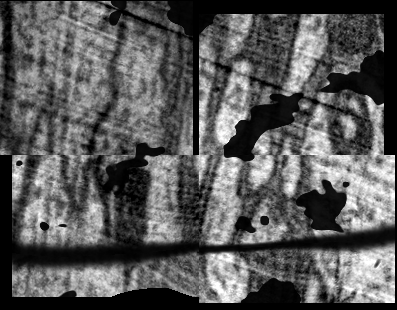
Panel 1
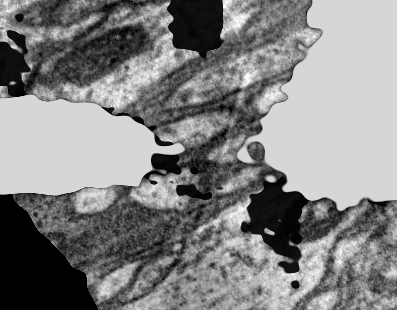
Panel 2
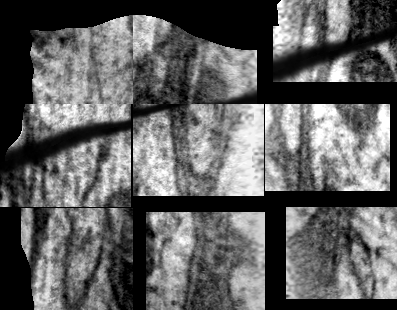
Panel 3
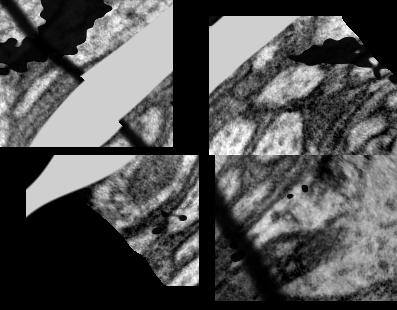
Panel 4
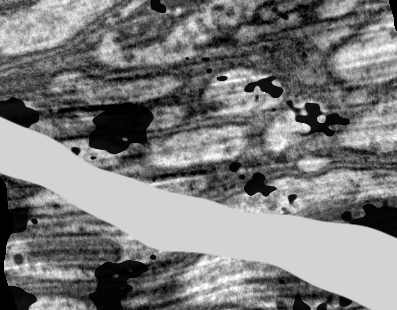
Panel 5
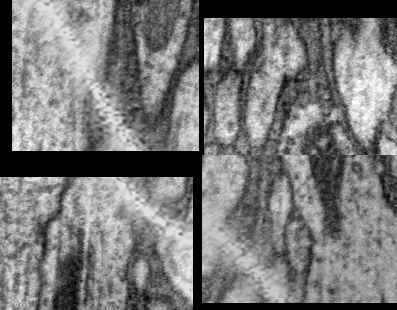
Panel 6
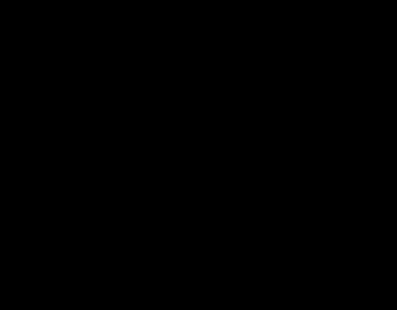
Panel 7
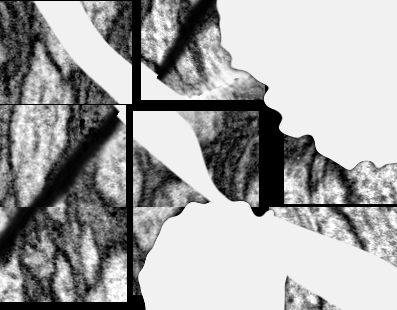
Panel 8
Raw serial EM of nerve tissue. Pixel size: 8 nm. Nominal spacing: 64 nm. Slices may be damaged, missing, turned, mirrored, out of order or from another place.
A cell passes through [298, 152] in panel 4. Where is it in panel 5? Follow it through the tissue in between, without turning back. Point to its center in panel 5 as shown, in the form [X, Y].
[237, 91]

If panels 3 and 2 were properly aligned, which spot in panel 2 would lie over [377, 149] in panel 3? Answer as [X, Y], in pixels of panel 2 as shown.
[269, 260]

